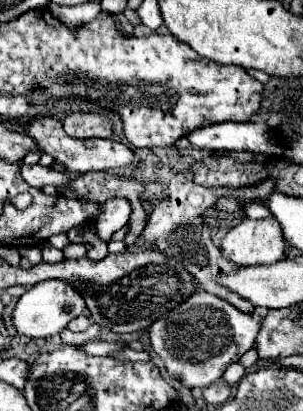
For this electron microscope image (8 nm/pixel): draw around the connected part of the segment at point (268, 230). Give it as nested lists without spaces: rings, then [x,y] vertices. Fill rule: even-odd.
[[[272,215],[266,219],[248,219],[246,217],[242,223],[238,223],[236,227],[232,227],[226,233],[220,249],[230,261],[234,261],[238,265],[270,265],[270,263],[276,263],[284,257],[286,243],[282,237],[280,223]]]

